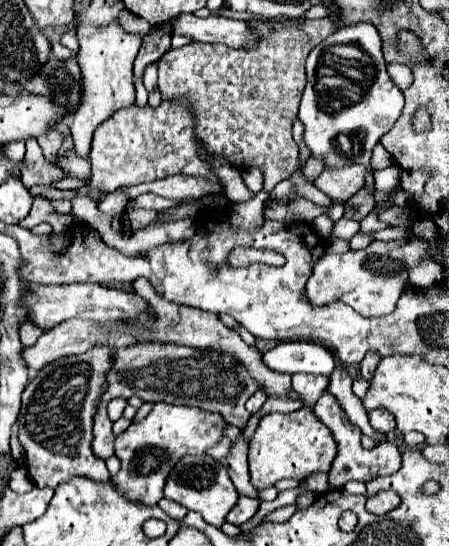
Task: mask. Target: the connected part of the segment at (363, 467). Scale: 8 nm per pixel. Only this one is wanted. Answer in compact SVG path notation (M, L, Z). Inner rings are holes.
M325 392L317 404L313 406L317 418L331 430L335 442L337 442L337 458L335 464L329 470L329 484L331 488L341 488L345 482L349 480L359 480L359 482L369 482L369 478L377 478L377 476L389 476L395 474L401 466L401 454L397 450L395 444L389 442L381 442L379 446L375 446L373 450L363 450L361 446L361 432L357 430L357 426L353 426L347 418L347 414L341 410L341 406L337 404L337 400Z

